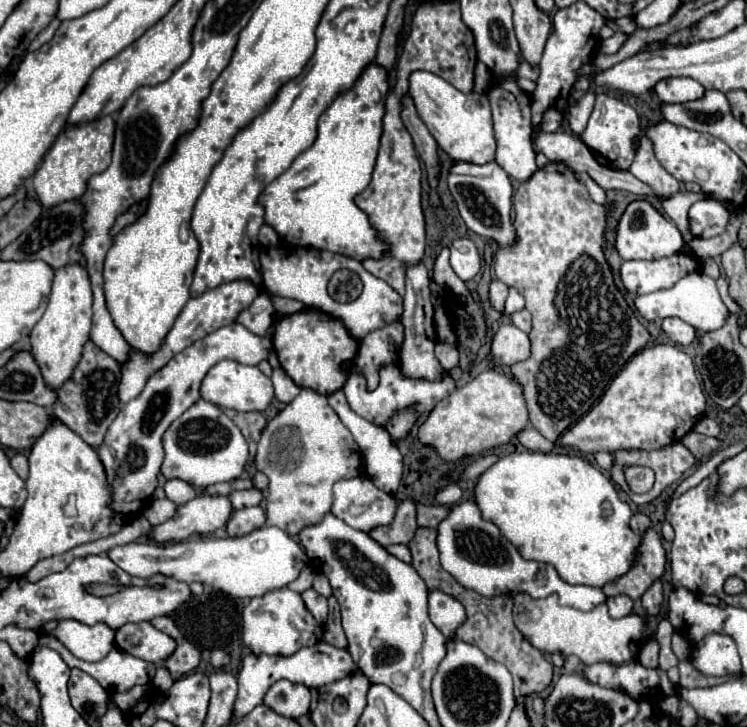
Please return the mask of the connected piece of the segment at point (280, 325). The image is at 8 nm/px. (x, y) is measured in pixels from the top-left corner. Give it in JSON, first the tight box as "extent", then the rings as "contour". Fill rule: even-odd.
{"extent":[274,310,358,396],"contour":[[[306,310],[304,314],[292,314],[276,322],[274,350],[284,372],[300,388],[312,388],[314,392],[328,396],[344,386],[348,372],[342,370],[342,364],[356,356],[358,342],[348,334],[340,320],[320,310]]]}

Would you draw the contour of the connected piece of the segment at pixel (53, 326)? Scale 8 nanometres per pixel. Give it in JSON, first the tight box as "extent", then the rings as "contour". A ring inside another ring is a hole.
{"extent":[30,266,92,390],"contour":[[[82,266],[58,268],[54,274],[48,308],[40,318],[40,322],[30,332],[32,356],[50,390],[60,388],[64,382],[72,378],[72,372],[82,356],[82,348],[90,340],[90,328],[92,328],[92,288],[88,272]]]}

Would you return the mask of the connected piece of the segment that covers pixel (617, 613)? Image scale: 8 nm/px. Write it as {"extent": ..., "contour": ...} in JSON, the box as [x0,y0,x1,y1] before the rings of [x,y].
{"extent":[606,594,634,618],"contour":[[[620,594],[620,596],[608,598],[606,604],[608,604],[608,608],[610,608],[612,618],[622,618],[624,614],[630,614],[630,612],[632,612],[632,604],[634,604],[634,600],[632,600],[630,596]]]}

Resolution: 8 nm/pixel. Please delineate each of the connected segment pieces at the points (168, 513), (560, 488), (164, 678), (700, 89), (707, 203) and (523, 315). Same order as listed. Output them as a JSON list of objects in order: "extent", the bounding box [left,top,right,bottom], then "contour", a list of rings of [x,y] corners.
[{"extent":[144,498,178,526],"contour":[[[154,498],[152,504],[144,510],[144,516],[150,520],[152,526],[156,526],[156,524],[162,524],[162,522],[170,520],[176,514],[176,510],[178,510],[178,506],[172,500],[168,500],[168,498],[160,498],[158,500],[158,498]]]},{"extent":[474,452,652,586],"contour":[[[514,452],[508,454],[504,458],[500,458],[494,466],[490,466],[476,482],[474,486],[474,498],[476,498],[476,506],[482,512],[482,518],[496,524],[498,530],[502,532],[504,538],[508,538],[524,558],[528,560],[536,560],[536,562],[548,562],[552,564],[560,578],[566,580],[568,584],[588,584],[588,586],[604,586],[604,582],[610,582],[612,578],[616,578],[616,574],[624,574],[624,570],[628,570],[628,566],[632,566],[632,554],[636,554],[636,542],[640,542],[640,530],[646,530],[648,526],[652,526],[652,522],[648,520],[648,516],[640,514],[640,512],[632,512],[630,506],[626,502],[622,502],[616,494],[616,488],[612,486],[612,482],[598,470],[594,468],[588,460],[578,458],[578,456],[566,456],[566,454],[542,454],[542,452]]]},{"extent":[152,666,174,690],"contour":[[[158,666],[152,684],[154,684],[156,688],[160,688],[160,690],[168,690],[168,686],[172,686],[172,682],[174,682],[174,680],[172,680],[170,672],[168,672],[164,666]]]},{"extent":[654,78,704,102],"contour":[[[664,78],[654,90],[662,102],[688,102],[704,94],[704,86],[692,78]]]},{"extent":[690,200,730,238],"contour":[[[700,200],[690,210],[690,230],[696,238],[712,238],[726,230],[730,210],[718,200]]]},{"extent":[510,308,532,332],"contour":[[[524,308],[524,310],[518,310],[518,312],[514,312],[514,314],[510,314],[510,322],[512,322],[516,328],[524,330],[524,332],[530,332],[530,328],[532,328],[530,312],[528,312],[526,308]]]}]

